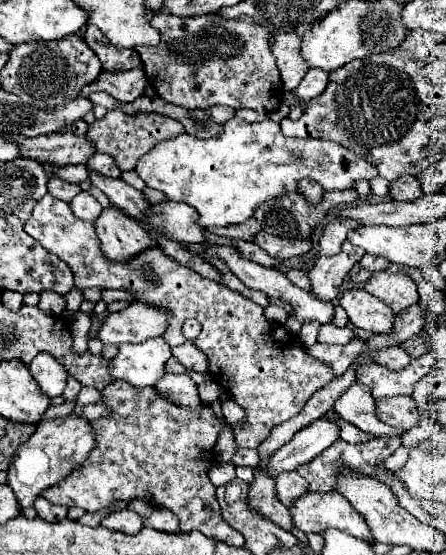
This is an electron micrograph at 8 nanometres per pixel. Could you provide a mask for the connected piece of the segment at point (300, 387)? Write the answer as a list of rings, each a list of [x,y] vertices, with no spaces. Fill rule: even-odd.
[[[48,193],[40,199],[40,203],[34,205],[32,217],[24,223],[24,231],[30,237],[34,237],[40,245],[44,245],[50,253],[58,255],[62,261],[66,261],[70,265],[70,269],[74,273],[74,285],[76,285],[78,291],[84,291],[84,289],[90,289],[90,287],[124,289],[124,291],[134,293],[136,301],[160,307],[160,309],[164,309],[168,313],[170,321],[168,321],[168,327],[166,327],[162,337],[164,337],[164,341],[168,345],[172,345],[172,357],[178,363],[182,363],[186,369],[192,369],[192,371],[198,371],[198,373],[206,373],[206,369],[208,369],[210,377],[222,389],[230,391],[232,399],[240,407],[246,409],[246,425],[242,429],[234,427],[238,447],[256,449],[260,445],[260,441],[264,441],[264,437],[268,437],[272,427],[276,427],[278,423],[288,421],[290,417],[294,417],[304,407],[304,401],[308,401],[308,397],[312,397],[312,393],[316,389],[324,387],[334,377],[332,369],[324,361],[308,357],[308,351],[304,349],[304,345],[298,341],[298,337],[294,333],[290,333],[280,323],[270,323],[264,317],[264,309],[260,305],[256,305],[252,299],[240,295],[238,291],[232,291],[232,289],[224,287],[222,283],[210,281],[210,279],[202,277],[200,273],[180,265],[178,261],[168,257],[158,245],[152,245],[152,247],[144,249],[142,253],[138,253],[130,261],[112,261],[112,259],[108,259],[100,251],[100,241],[96,237],[94,225],[74,217],[74,213],[72,213],[68,203],[64,203],[60,199],[54,199]],[[186,319],[196,319],[196,321],[184,323]],[[182,323],[184,323],[184,335],[188,337],[188,341],[182,335]],[[204,355],[208,357],[208,363],[206,363]]]

